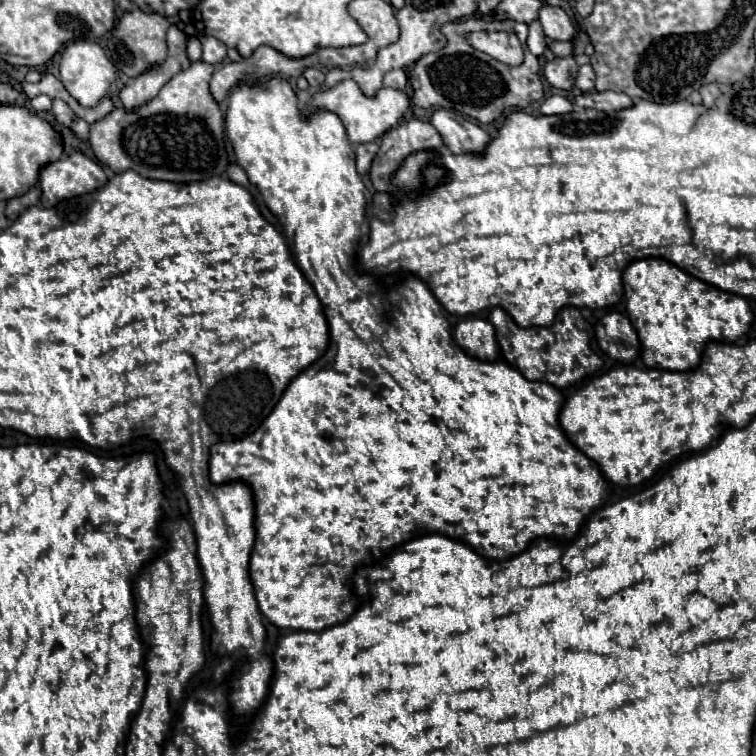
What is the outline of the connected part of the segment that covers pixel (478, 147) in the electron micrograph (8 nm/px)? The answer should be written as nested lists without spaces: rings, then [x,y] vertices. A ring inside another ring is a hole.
[[[435,110],[431,116],[431,124],[441,134],[445,148],[453,154],[481,152],[491,138],[479,124],[463,118],[453,110]]]

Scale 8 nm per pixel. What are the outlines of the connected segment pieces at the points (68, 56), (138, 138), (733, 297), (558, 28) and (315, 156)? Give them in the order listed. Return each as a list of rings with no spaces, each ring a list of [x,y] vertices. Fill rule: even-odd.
[[[93,40],[67,42],[67,46],[63,48],[63,54],[61,54],[59,72],[61,72],[61,82],[65,84],[69,94],[75,100],[79,100],[79,104],[83,104],[83,106],[95,106],[103,96],[109,94],[111,84],[117,80],[115,66],[105,56],[103,48]]]
[[[197,60],[187,70],[175,74],[175,78],[171,78],[155,98],[141,104],[139,108],[131,110],[127,110],[125,106],[113,108],[111,114],[107,114],[107,118],[93,122],[89,142],[95,152],[95,158],[107,164],[113,172],[135,170],[151,180],[195,182],[205,180],[209,176],[221,176],[227,166],[227,152],[223,144],[223,114],[209,90],[213,72],[215,72],[213,64]]]
[[[661,258],[635,260],[623,272],[629,320],[641,344],[641,360],[647,368],[693,370],[707,342],[735,342],[751,326],[753,312],[743,296],[699,282],[675,264]]]
[[[545,2],[539,10],[539,20],[543,24],[545,36],[551,40],[571,40],[575,34],[571,18],[559,6],[551,6]]]
[[[269,78],[265,82],[255,84],[239,84],[229,94],[229,110],[225,116],[227,136],[235,148],[237,164],[247,172],[251,186],[255,186],[265,198],[271,212],[279,218],[285,228],[285,238],[289,242],[295,264],[301,268],[305,278],[313,284],[327,316],[331,344],[329,350],[309,368],[305,368],[283,392],[279,404],[273,412],[263,420],[263,424],[249,436],[235,442],[219,442],[211,448],[209,460],[209,476],[213,484],[223,484],[231,480],[245,480],[253,488],[255,498],[255,516],[257,516],[257,544],[251,554],[249,574],[253,580],[253,588],[257,594],[259,610],[267,620],[271,620],[279,628],[293,630],[325,630],[339,622],[345,622],[357,608],[359,596],[353,592],[353,574],[361,566],[377,566],[383,562],[387,554],[375,552],[391,552],[391,548],[409,542],[411,538],[419,538],[423,534],[443,534],[459,542],[467,542],[479,556],[503,560],[515,554],[521,554],[529,548],[535,538],[551,538],[553,542],[567,544],[575,540],[579,534],[579,526],[587,522],[587,518],[603,506],[609,496],[609,482],[605,480],[601,468],[587,458],[579,448],[575,448],[565,436],[559,424],[559,412],[563,408],[565,396],[559,388],[547,382],[529,382],[515,368],[505,362],[479,362],[471,358],[459,346],[455,346],[451,324],[443,314],[441,304],[429,292],[429,288],[415,276],[405,276],[395,286],[381,286],[375,278],[357,272],[355,256],[357,242],[361,236],[361,224],[365,220],[367,202],[363,196],[363,182],[355,170],[353,146],[347,140],[347,132],[337,114],[329,110],[309,110],[307,114],[299,106],[299,98],[291,84],[285,78]]]

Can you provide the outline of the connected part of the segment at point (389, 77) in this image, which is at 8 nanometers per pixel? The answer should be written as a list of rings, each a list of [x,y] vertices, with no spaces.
[[[391,70],[391,72],[387,72],[385,78],[383,78],[383,86],[403,90],[407,86],[407,74],[405,74],[405,70]]]

